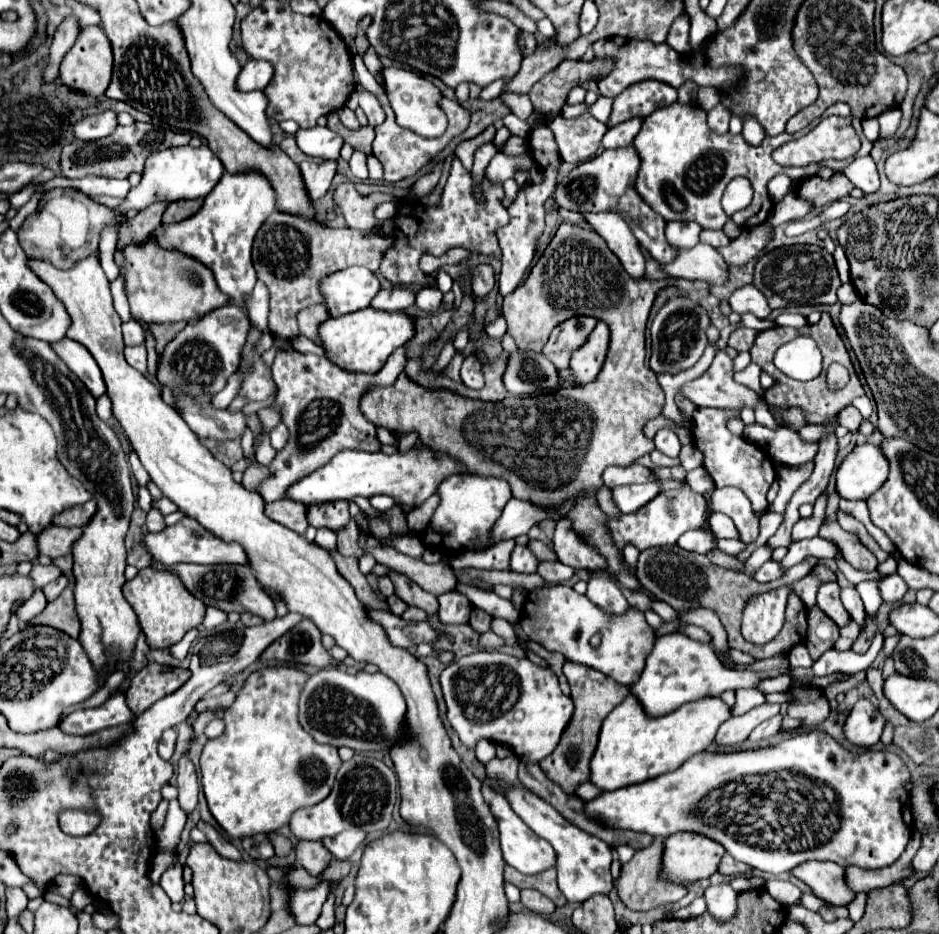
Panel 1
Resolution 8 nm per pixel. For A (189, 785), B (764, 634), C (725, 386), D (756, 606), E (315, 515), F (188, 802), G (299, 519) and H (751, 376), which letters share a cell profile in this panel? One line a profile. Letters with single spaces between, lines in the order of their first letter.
A F
B D
C
E
G
H

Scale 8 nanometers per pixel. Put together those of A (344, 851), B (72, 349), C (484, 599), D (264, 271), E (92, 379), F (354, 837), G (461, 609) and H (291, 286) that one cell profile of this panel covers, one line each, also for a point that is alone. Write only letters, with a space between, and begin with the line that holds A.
A F
B E
C
D H
G

